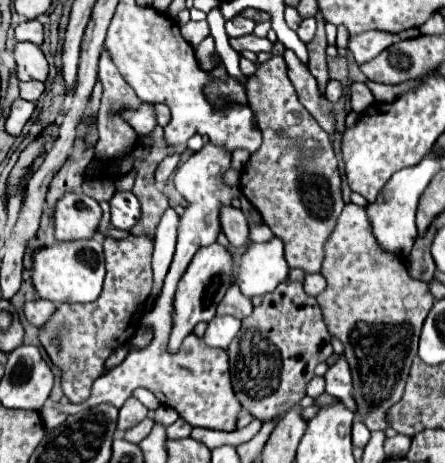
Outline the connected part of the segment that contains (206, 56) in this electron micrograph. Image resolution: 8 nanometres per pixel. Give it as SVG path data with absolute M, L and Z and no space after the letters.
M209 36L209 38L205 38L205 40L197 46L197 50L195 50L195 58L199 60L199 66L201 66L203 70L211 72L213 68L219 66L219 62L215 62L213 56L215 56L215 48L213 48L213 38Z

